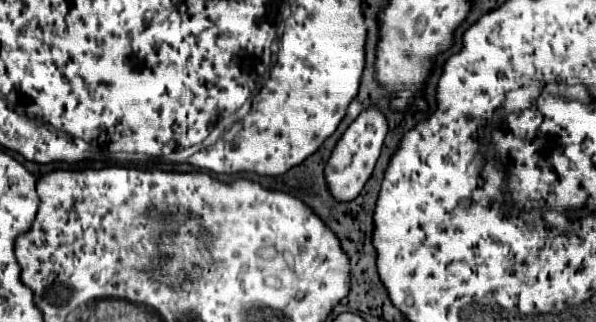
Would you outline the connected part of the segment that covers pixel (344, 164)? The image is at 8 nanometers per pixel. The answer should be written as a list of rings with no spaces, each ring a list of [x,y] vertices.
[[[375,107],[363,111],[349,125],[349,129],[343,133],[337,147],[333,149],[331,159],[327,161],[327,169],[325,169],[327,183],[329,183],[329,189],[331,189],[335,199],[351,201],[351,199],[355,199],[359,195],[359,191],[363,189],[365,181],[369,179],[369,175],[371,175],[371,171],[375,167],[375,161],[377,161],[377,157],[381,153],[381,145],[383,145],[385,135],[387,135],[387,119]]]

